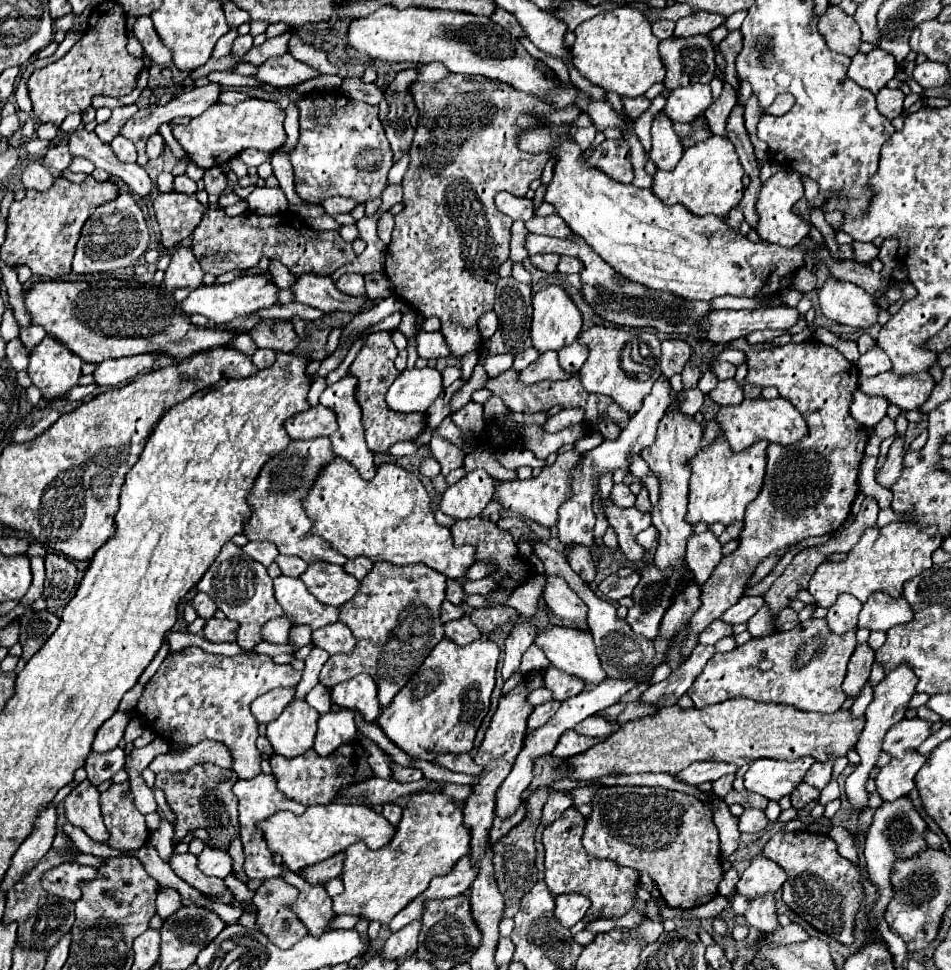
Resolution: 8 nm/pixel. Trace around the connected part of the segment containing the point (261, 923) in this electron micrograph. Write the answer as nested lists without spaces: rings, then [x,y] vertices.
[[[266,879],[254,895],[254,903],[258,905],[258,927],[278,947],[292,947],[308,935],[308,929],[288,909],[288,903],[294,901],[296,895],[298,889],[284,879]]]

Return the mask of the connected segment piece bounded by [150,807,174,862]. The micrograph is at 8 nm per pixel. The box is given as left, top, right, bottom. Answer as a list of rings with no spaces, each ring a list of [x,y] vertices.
[[[160,807],[156,809],[161,818],[161,824],[157,830],[155,830],[150,837],[150,844],[156,849],[160,858],[168,862],[172,853],[174,845],[171,842],[174,836],[173,826],[167,821],[165,813]]]

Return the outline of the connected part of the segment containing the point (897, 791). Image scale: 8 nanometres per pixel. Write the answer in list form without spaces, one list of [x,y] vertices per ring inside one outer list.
[[[910,751],[904,759],[890,761],[886,767],[882,767],[878,779],[874,779],[876,793],[880,795],[880,799],[890,803],[908,795],[914,789],[914,775],[924,765],[924,761],[924,755]]]

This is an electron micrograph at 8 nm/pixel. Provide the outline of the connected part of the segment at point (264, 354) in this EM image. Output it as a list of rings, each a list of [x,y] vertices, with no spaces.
[[[258,349],[258,351],[252,355],[252,363],[254,363],[258,369],[266,369],[266,367],[270,367],[274,361],[276,361],[276,353],[274,353],[272,349]]]

